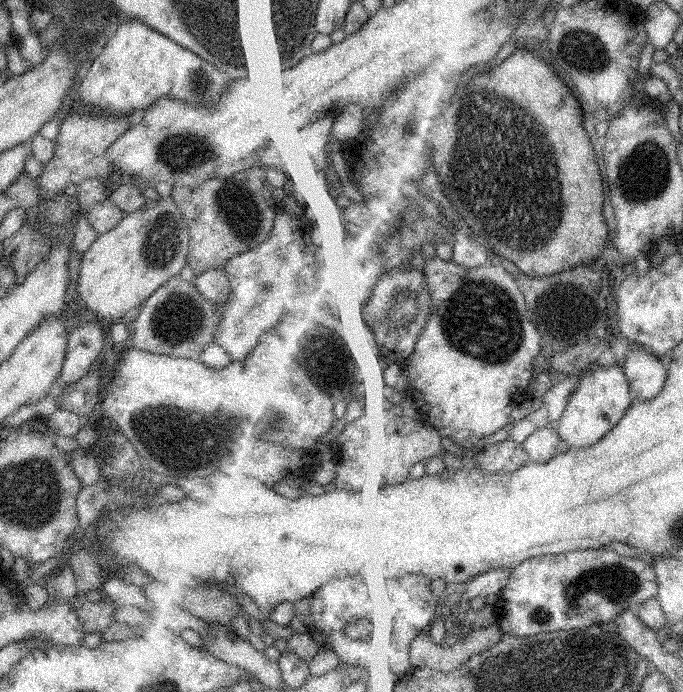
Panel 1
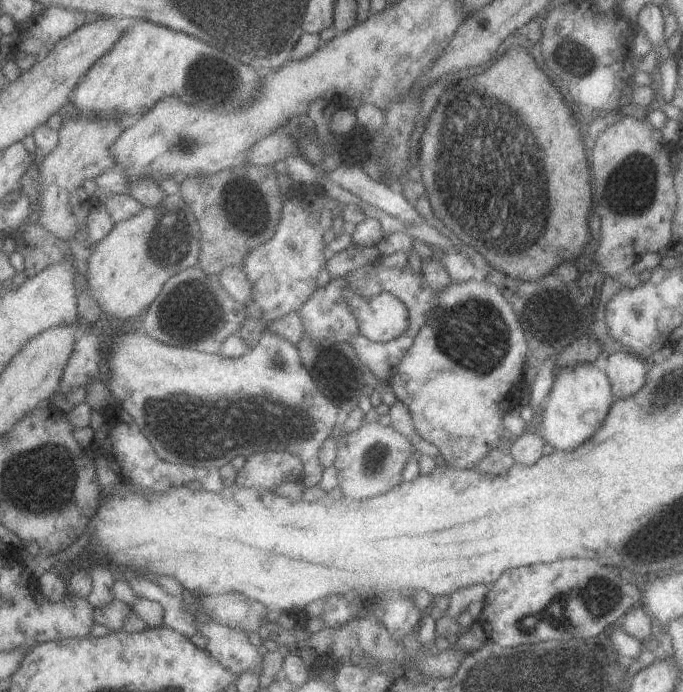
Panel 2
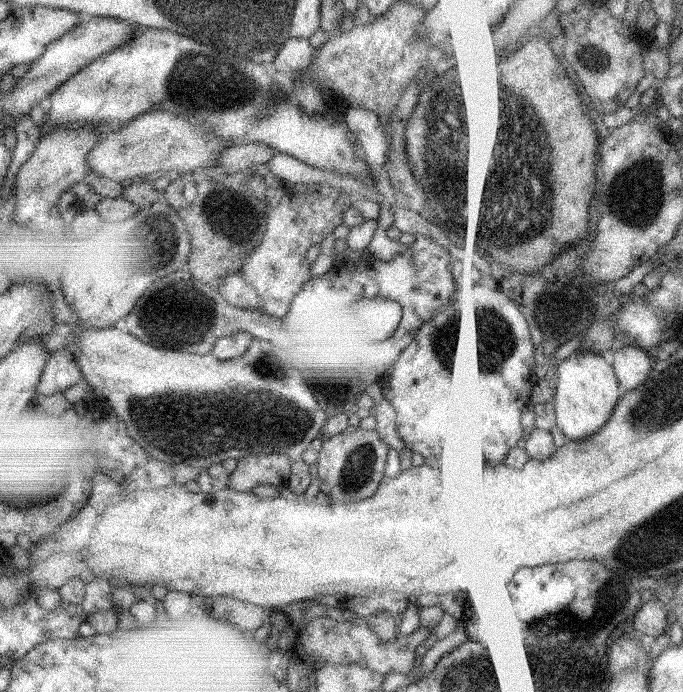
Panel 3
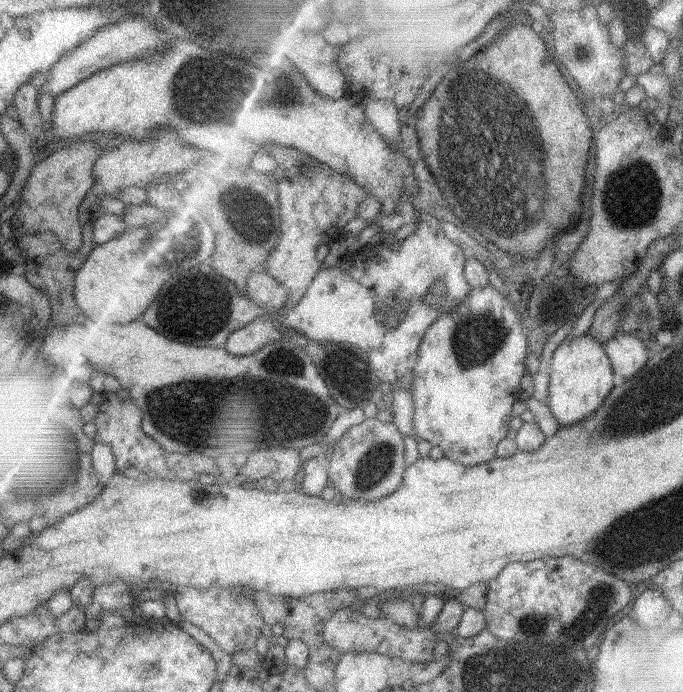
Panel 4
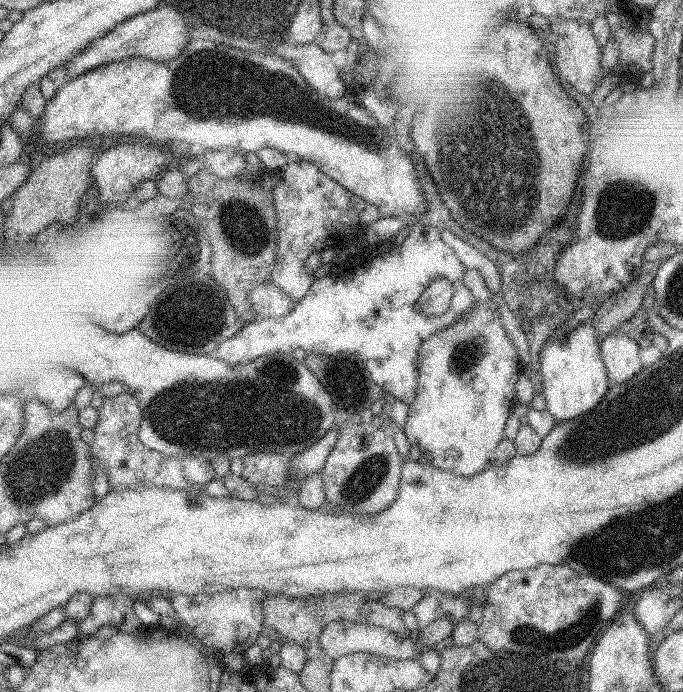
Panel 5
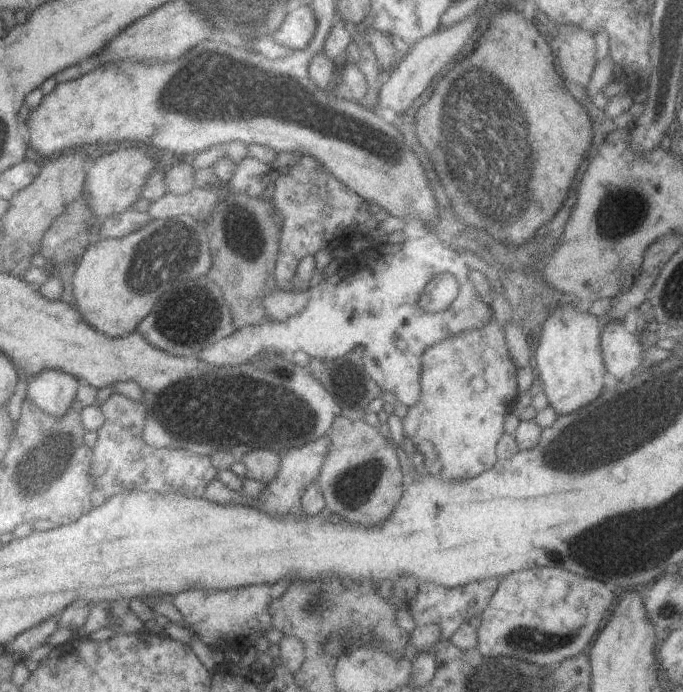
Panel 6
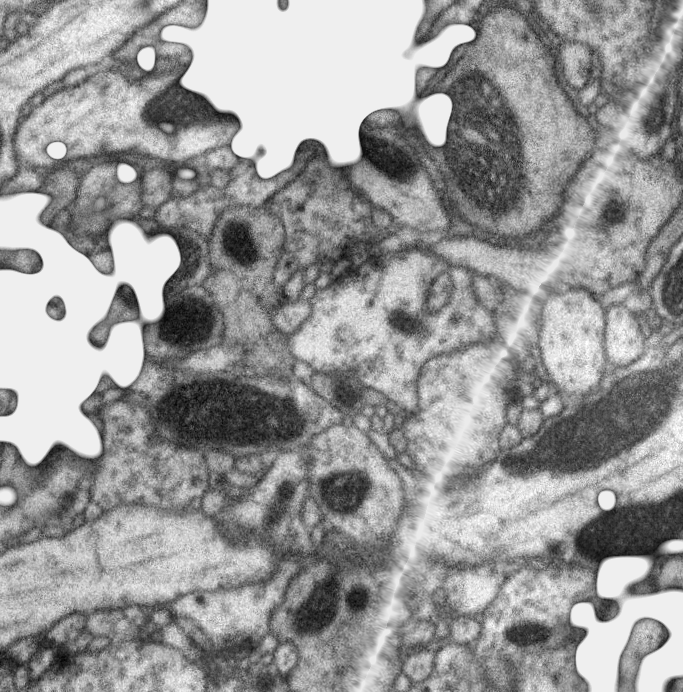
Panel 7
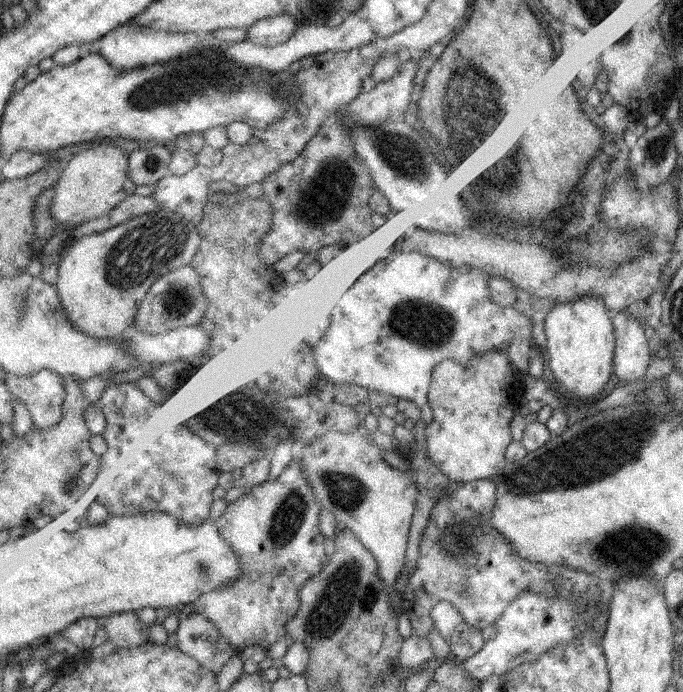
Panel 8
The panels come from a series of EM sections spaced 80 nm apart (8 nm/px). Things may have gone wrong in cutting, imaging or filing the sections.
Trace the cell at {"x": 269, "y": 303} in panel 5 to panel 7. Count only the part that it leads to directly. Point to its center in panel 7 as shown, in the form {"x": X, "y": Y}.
{"x": 289, "y": 315}

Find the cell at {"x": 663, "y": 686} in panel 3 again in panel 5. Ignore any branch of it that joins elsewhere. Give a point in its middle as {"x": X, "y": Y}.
{"x": 679, "y": 663}

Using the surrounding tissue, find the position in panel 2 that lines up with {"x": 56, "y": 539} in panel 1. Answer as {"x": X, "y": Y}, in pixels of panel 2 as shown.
{"x": 71, "y": 530}

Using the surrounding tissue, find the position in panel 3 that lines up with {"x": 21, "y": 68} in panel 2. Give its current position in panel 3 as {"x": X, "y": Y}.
{"x": 7, "y": 69}

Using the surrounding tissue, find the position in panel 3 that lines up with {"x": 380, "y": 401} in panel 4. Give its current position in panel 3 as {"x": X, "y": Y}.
{"x": 363, "y": 408}

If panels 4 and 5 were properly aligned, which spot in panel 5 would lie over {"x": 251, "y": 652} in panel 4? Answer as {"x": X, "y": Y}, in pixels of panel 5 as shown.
{"x": 247, "y": 658}

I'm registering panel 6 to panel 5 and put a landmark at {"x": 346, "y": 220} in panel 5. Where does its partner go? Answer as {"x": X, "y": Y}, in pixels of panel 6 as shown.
{"x": 346, "y": 220}

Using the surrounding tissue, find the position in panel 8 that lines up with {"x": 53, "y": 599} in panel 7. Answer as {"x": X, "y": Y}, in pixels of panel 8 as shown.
{"x": 63, "y": 599}

